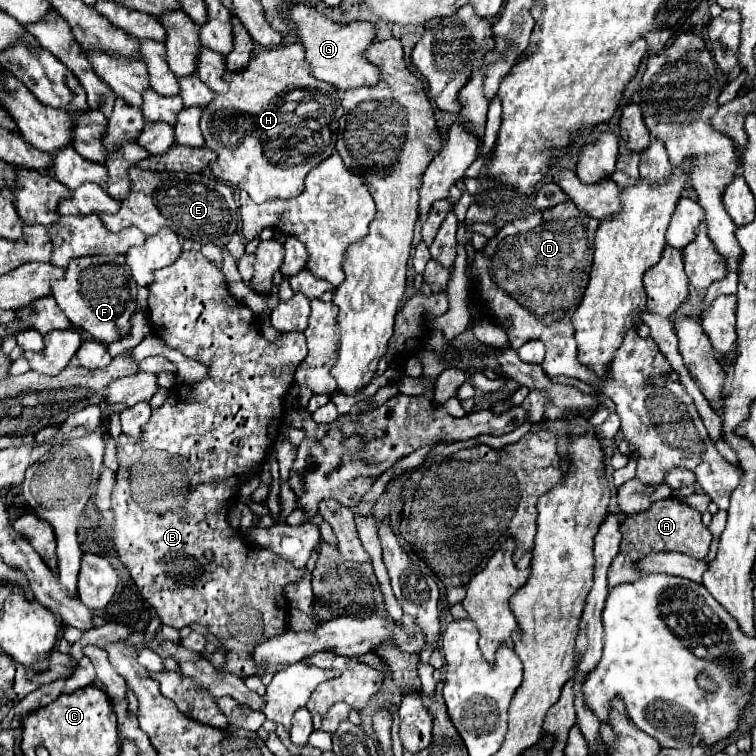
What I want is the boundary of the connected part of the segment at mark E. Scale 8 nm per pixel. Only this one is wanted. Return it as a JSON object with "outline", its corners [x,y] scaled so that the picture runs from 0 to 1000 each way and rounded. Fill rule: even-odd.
{"outline":[[[185,221],[172,224],[175,255],[161,266],[153,284],[132,284],[135,295],[146,306],[159,306],[164,300],[183,300],[193,311],[204,311],[212,300],[225,300],[243,316],[254,316],[265,324],[283,321],[296,327],[304,321],[307,311],[315,306],[315,271],[307,247],[288,239],[278,229],[201,229]]]}

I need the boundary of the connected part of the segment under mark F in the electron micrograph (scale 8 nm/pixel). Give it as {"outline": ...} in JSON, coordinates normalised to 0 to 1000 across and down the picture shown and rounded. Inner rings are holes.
{"outline":[[[119,337],[95,343],[87,353],[85,369],[69,372],[69,390],[98,433],[119,440],[138,456],[159,451],[161,443],[172,438],[172,419],[180,411],[180,385],[183,380],[177,377],[172,353],[161,337]]]}

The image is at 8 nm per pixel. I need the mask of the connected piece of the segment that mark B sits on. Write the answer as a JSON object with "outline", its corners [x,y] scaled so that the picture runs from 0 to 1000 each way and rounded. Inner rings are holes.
{"outline":[[[243,332],[233,348],[228,348],[220,356],[209,356],[204,361],[204,366],[206,366],[206,372],[198,377],[198,396],[196,396],[196,414],[198,414],[198,422],[201,422],[201,433],[212,433],[209,443],[225,459],[241,464],[251,475],[259,475],[259,478],[275,483],[278,493],[275,493],[275,499],[267,507],[241,509],[241,512],[228,515],[222,528],[220,528],[220,533],[214,538],[204,541],[198,557],[188,565],[188,581],[185,583],[161,578],[161,583],[156,586],[156,612],[159,612],[159,620],[153,626],[153,642],[151,642],[151,649],[148,649],[148,671],[151,671],[151,681],[153,681],[151,721],[153,721],[153,729],[159,734],[159,742],[169,750],[169,755],[172,755],[175,766],[180,769],[180,776],[185,779],[188,790],[206,806],[206,811],[214,819],[214,824],[225,827],[230,832],[246,829],[251,824],[265,824],[265,827],[275,829],[275,835],[294,851],[294,856],[299,861],[299,874],[296,874],[294,882],[288,882],[288,888],[291,890],[307,890],[312,896],[317,896],[317,898],[325,898],[325,896],[333,896],[336,890],[341,890],[341,885],[347,882],[347,877],[339,877],[336,869],[333,869],[336,856],[341,851],[349,851],[352,845],[360,845],[360,843],[373,840],[378,835],[381,798],[376,792],[376,776],[381,771],[392,769],[402,758],[402,753],[392,753],[389,747],[384,747],[373,737],[362,734],[360,729],[333,726],[331,721],[325,721],[320,708],[312,700],[304,697],[304,692],[299,687],[299,679],[302,679],[304,663],[310,660],[310,655],[317,647],[320,634],[336,628],[347,618],[347,612],[349,612],[349,607],[354,602],[354,594],[362,589],[362,583],[368,578],[368,567],[370,567],[370,560],[373,560],[373,552],[376,552],[376,520],[381,517],[384,507],[389,504],[392,485],[405,472],[405,448],[402,448],[402,440],[376,440],[365,454],[352,451],[347,446],[347,440],[344,440],[344,427],[339,422],[325,422],[325,419],[336,419],[336,414],[328,411],[317,398],[312,398],[302,388],[302,380],[299,380],[299,372],[296,372],[296,361],[288,353],[283,353],[265,332]],[[167,649],[172,649],[172,671],[167,671]],[[270,729],[280,729],[283,739],[275,742],[270,737]]]}

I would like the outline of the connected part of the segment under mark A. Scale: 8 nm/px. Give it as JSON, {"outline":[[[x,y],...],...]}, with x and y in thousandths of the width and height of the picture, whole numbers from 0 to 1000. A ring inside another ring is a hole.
{"outline":[[[894,657],[868,663],[857,676],[828,684],[820,692],[820,702],[823,702],[820,731],[815,734],[815,739],[810,742],[807,755],[804,755],[807,776],[815,776],[817,771],[833,771],[833,769],[839,771],[839,766],[847,766],[849,758],[841,753],[841,745],[860,731],[897,729],[897,731],[913,734],[918,739],[931,739],[939,726],[939,716],[942,716],[939,702],[929,694],[926,679]],[[918,724],[923,724],[923,726],[918,726]]]}

